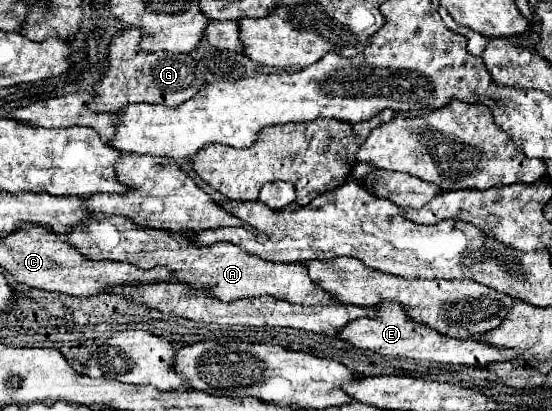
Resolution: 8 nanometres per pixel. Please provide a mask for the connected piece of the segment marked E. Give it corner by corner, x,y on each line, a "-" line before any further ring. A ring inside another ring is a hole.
385,301
385,303
379,303
375,311
377,311
375,317
361,317
347,323
343,331
337,331
339,339
343,339
355,349
373,351
379,355
407,357
415,361
433,361
433,363
447,363
447,365
465,365
465,367
479,367
485,363
509,361
515,357
515,351
489,347
475,339
449,339
445,335
439,335
437,331
431,331
429,327
411,321
399,303

